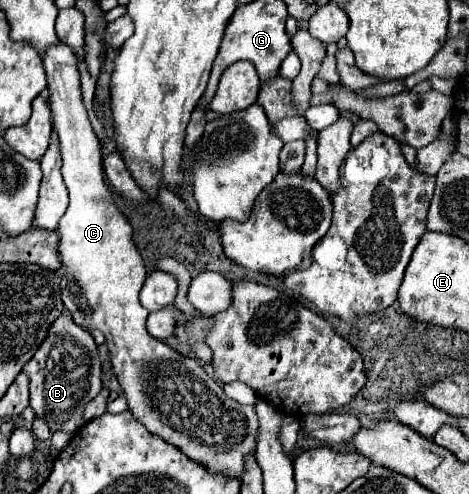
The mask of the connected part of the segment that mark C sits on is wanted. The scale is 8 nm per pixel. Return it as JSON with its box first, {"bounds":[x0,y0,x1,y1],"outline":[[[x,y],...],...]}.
{"bounds":[43,41,257,477],"outline":[[[57,41],[43,53],[43,65],[47,71],[47,89],[49,89],[49,107],[53,113],[53,129],[59,137],[59,149],[63,159],[63,179],[69,191],[69,207],[59,221],[57,235],[59,235],[59,261],[61,269],[61,295],[63,305],[71,313],[73,321],[87,329],[99,329],[105,335],[109,357],[113,371],[119,379],[119,385],[127,397],[129,411],[139,419],[151,433],[159,435],[163,441],[179,447],[191,459],[203,463],[211,471],[219,471],[227,477],[241,477],[243,473],[243,457],[255,449],[255,433],[257,433],[257,415],[253,405],[241,405],[229,399],[223,393],[223,385],[209,375],[201,363],[193,357],[183,357],[175,349],[171,349],[165,341],[155,339],[147,333],[145,323],[149,311],[139,303],[139,291],[145,283],[147,271],[143,259],[133,243],[133,229],[129,219],[119,211],[109,183],[103,175],[103,153],[101,143],[93,131],[89,121],[89,113],[85,109],[83,91],[81,91],[81,75],[79,75],[81,59],[67,47],[67,43]]]}

